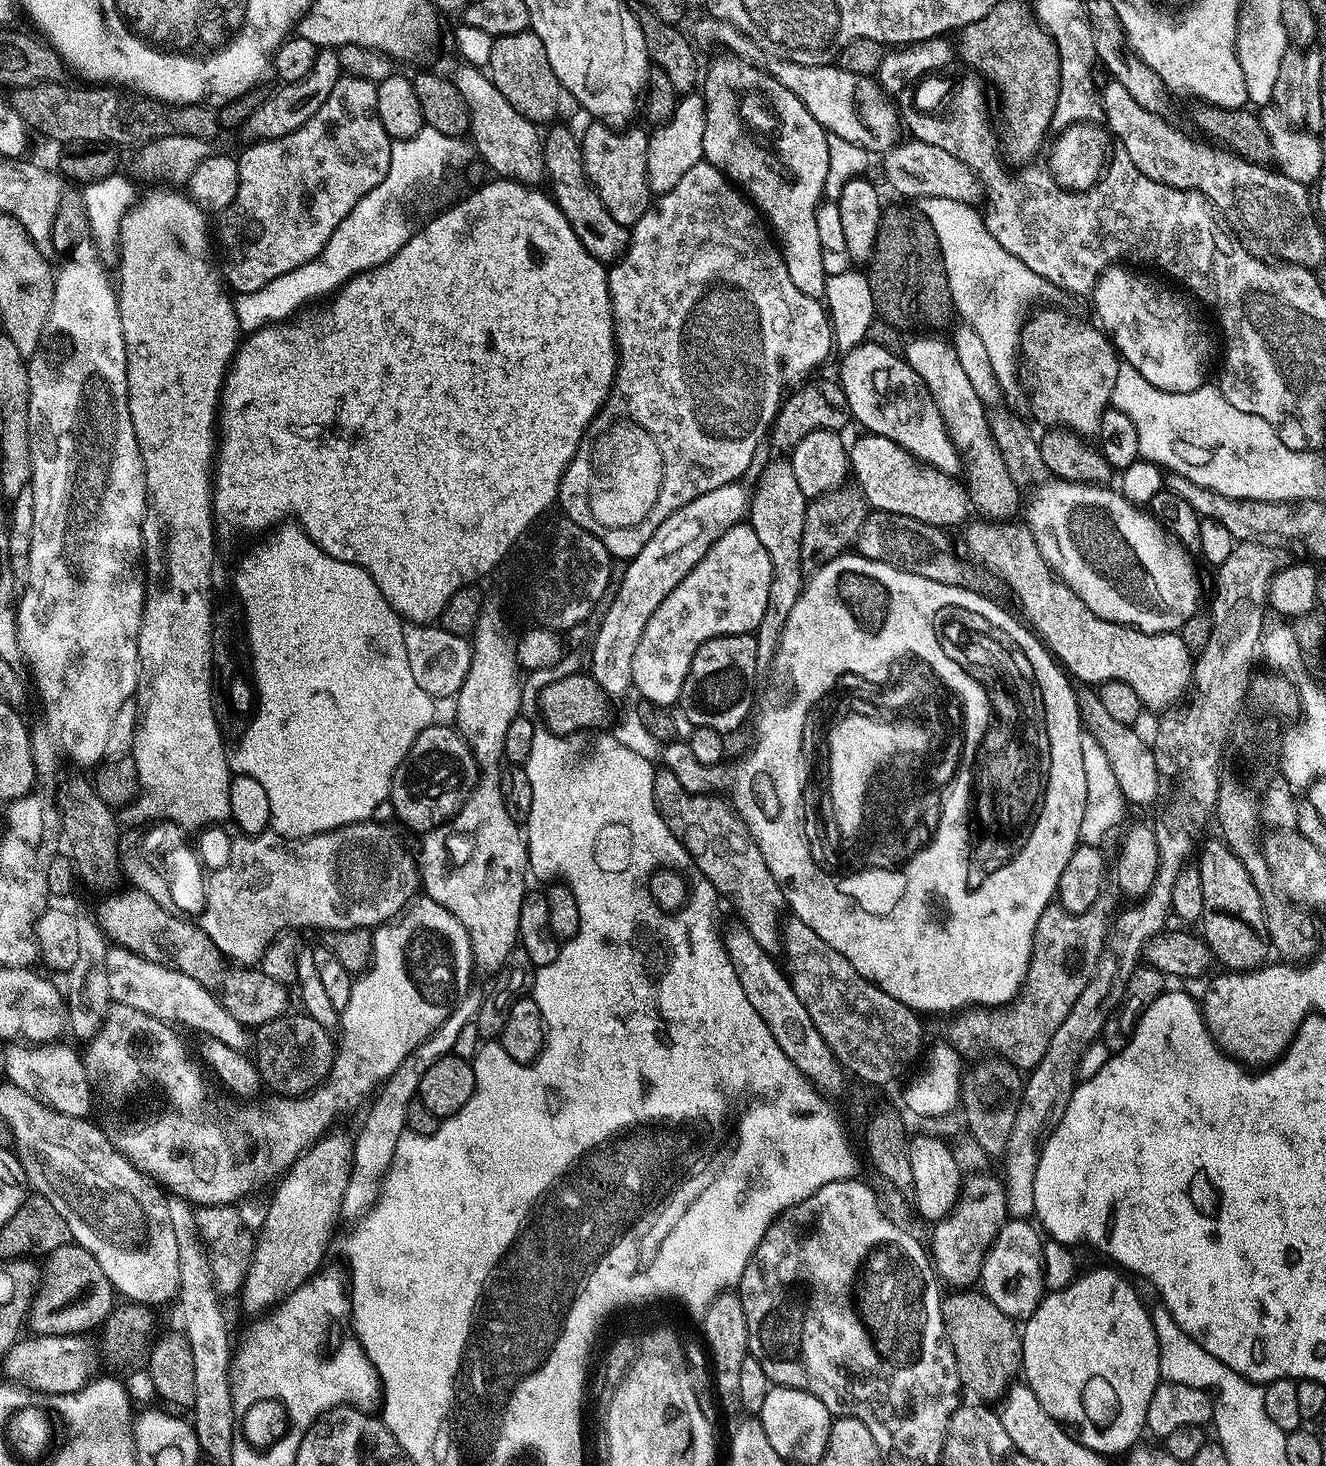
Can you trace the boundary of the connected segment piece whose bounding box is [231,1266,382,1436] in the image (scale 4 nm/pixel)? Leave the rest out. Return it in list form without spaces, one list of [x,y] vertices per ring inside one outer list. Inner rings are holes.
[[[329,1266],[321,1267],[316,1275],[309,1278],[305,1284],[295,1288],[289,1296],[284,1297],[278,1304],[267,1309],[259,1318],[248,1328],[248,1333],[235,1345],[234,1351],[231,1353],[231,1383],[232,1383],[232,1400],[233,1410],[243,1410],[247,1404],[258,1402],[259,1400],[265,1402],[276,1401],[285,1404],[288,1412],[292,1415],[295,1424],[295,1435],[303,1435],[309,1425],[313,1424],[315,1420],[323,1414],[329,1412],[331,1408],[361,1408],[363,1412],[375,1413],[382,1404],[382,1385],[380,1383],[380,1376],[376,1373],[376,1367],[372,1364],[360,1341],[356,1339],[355,1335],[350,1334],[350,1284],[344,1276],[336,1268],[328,1268]]]

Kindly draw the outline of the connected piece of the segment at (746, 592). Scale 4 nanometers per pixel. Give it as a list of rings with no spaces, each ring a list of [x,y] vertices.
[[[741,522],[727,528],[713,542],[708,553],[698,562],[698,566],[694,566],[694,570],[690,570],[690,574],[686,574],[686,578],[682,578],[682,582],[678,582],[674,590],[670,590],[662,606],[658,606],[656,613],[646,622],[638,648],[632,655],[632,688],[640,691],[639,695],[643,699],[655,704],[675,705],[680,699],[682,682],[690,670],[690,662],[698,646],[702,646],[710,638],[733,636],[743,632],[755,633],[766,611],[771,574],[770,555],[751,525]]]

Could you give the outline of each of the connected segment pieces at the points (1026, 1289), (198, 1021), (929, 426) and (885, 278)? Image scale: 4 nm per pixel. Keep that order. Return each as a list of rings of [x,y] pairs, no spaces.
[[[1012,1218],[1001,1226],[995,1242],[984,1256],[979,1278],[982,1291],[990,1298],[990,1302],[994,1302],[1002,1314],[1011,1316],[1017,1322],[1032,1316],[1046,1295],[1041,1233],[1035,1223],[1028,1223],[1032,1222],[1024,1218]]]
[[[112,946],[108,949],[106,975],[109,978],[109,994],[116,1004],[134,1006],[134,1010],[142,1010],[142,1014],[150,1014],[165,1022],[185,1024],[196,1032],[205,1032],[205,1037],[235,1049],[247,1049],[247,1044],[249,1047],[249,1029],[238,1023],[224,1009],[223,1003],[219,999],[216,1001],[203,988],[205,985],[201,981],[182,974],[176,967],[155,964],[126,948]]]
[[[860,343],[843,353],[844,361],[840,364],[838,383],[850,402],[853,421],[857,425],[860,423],[865,433],[898,442],[898,446],[924,464],[949,474],[959,473],[962,468],[960,454],[948,436],[938,406],[934,406],[929,397],[928,388],[918,374],[914,374],[907,359],[900,357],[899,360],[890,349],[870,343]]]
[[[892,204],[880,213],[874,254],[866,268],[875,315],[896,328],[940,330],[954,320],[948,269],[931,228],[915,207]]]

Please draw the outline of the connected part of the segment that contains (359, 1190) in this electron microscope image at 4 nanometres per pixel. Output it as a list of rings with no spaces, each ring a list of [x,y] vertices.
[[[470,988],[456,1003],[456,1008],[444,1020],[442,1026],[435,1029],[427,1039],[423,1040],[402,1060],[401,1065],[388,1080],[385,1080],[377,1089],[375,1096],[369,1103],[368,1114],[362,1124],[359,1134],[353,1141],[353,1156],[351,1176],[347,1180],[346,1192],[343,1194],[341,1215],[357,1219],[369,1210],[380,1191],[380,1181],[384,1179],[389,1164],[393,1160],[394,1150],[397,1148],[398,1138],[407,1129],[406,1111],[412,1100],[417,1097],[422,1080],[422,1075],[442,1056],[449,1055],[455,1046],[462,1028],[475,1019],[481,1008],[483,991]]]

